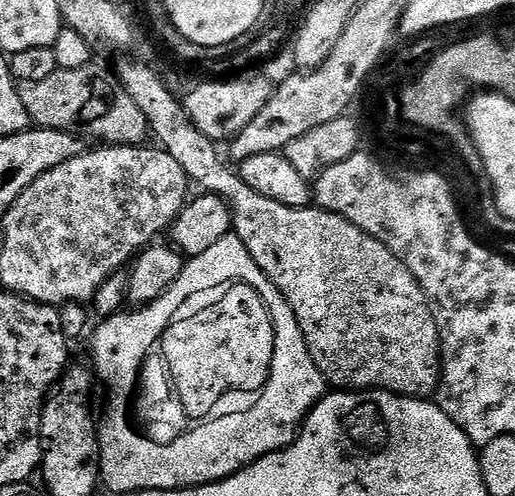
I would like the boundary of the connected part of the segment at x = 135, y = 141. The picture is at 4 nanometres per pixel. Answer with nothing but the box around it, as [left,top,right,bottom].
[18,64,149,146]

